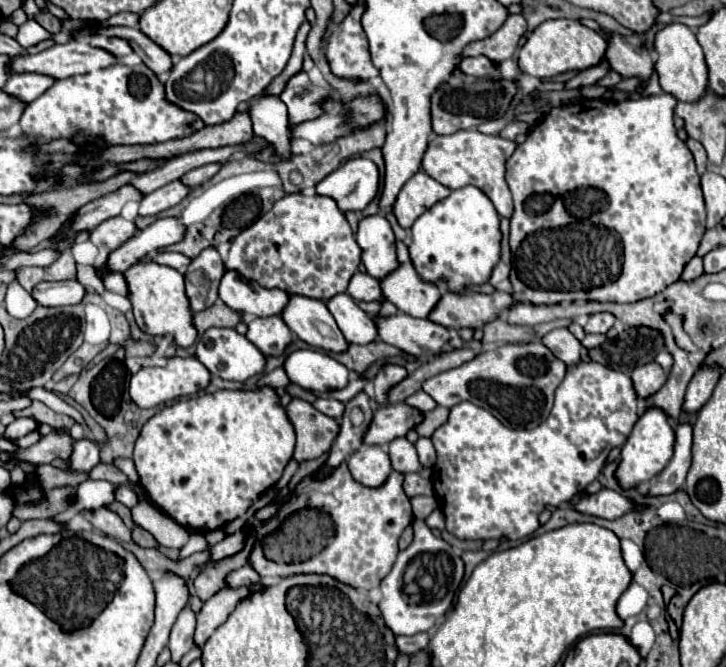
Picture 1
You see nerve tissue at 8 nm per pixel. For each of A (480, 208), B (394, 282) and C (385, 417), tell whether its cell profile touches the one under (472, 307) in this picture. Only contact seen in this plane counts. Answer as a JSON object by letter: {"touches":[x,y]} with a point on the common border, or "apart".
{"A":{"touches":[455,291]},"B":{"touches":[435,303]},"C":"apart"}

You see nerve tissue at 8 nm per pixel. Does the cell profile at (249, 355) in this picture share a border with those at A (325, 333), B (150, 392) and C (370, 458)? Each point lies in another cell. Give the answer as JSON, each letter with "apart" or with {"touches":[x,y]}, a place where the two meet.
{"A":"apart","B":{"touches":[202,365]},"C":"apart"}

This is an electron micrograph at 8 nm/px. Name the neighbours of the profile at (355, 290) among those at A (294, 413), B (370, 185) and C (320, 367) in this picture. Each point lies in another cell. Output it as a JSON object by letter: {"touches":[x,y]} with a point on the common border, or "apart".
{"A":"apart","B":"apart","C":"apart"}

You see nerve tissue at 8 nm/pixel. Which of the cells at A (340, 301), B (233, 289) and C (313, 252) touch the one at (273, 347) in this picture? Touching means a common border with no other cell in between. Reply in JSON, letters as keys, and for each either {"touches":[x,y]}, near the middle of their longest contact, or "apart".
{"A":"apart","B":{"touches":[265,316]},"C":"apart"}

